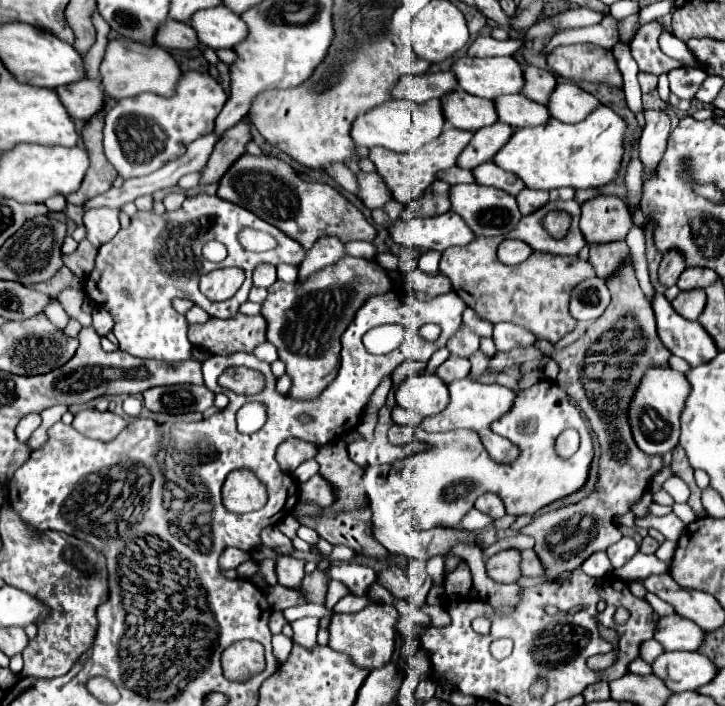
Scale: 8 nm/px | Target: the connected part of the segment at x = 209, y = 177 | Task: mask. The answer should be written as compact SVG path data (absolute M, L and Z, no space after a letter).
M248 120L238 122L236 126L228 128L224 132L224 136L218 140L218 144L214 146L214 152L210 156L210 160L206 162L206 166L202 168L202 176L200 176L200 184L214 184L222 178L222 174L228 170L228 166L246 152L246 142L250 140L250 128L248 128Z

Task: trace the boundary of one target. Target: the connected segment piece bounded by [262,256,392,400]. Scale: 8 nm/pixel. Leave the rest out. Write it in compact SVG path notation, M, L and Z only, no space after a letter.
M348 256L340 266L328 266L316 272L304 286L274 282L268 288L268 298L262 304L262 316L268 322L268 342L278 348L280 360L286 364L286 374L292 378L288 396L294 400L316 400L324 388L338 376L340 336L354 318L360 302L368 294L388 292L390 276L372 260Z

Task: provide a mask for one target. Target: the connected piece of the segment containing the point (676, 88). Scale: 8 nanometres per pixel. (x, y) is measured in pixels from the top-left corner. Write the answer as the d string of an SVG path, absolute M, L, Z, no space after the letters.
M676 68L668 74L668 78L670 78L670 90L678 98L694 100L696 92L700 90L700 86L704 84L704 78L708 78L708 74L704 74L704 70L696 70L696 68Z

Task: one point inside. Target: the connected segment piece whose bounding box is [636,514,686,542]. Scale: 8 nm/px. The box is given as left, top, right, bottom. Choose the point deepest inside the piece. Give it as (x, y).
(671, 526)

